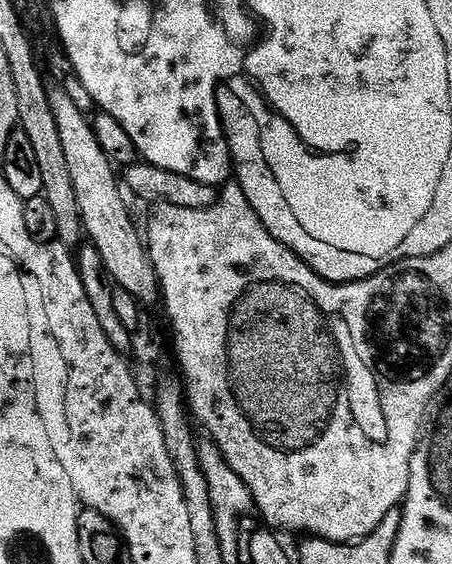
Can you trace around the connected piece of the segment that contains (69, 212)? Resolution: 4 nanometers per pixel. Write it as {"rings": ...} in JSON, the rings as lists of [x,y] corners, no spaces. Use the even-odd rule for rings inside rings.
{"rings":[[[39,110],[30,112],[20,121],[28,138],[32,138],[32,147],[36,150],[36,158],[33,163],[38,167],[38,176],[42,179],[42,188],[46,191],[48,211],[56,218],[58,227],[57,241],[66,248],[79,247],[84,240],[84,229],[80,206],[77,205],[76,190],[73,189],[72,177],[68,170],[68,161],[64,154],[64,145],[60,140],[60,131],[56,126],[56,120],[49,111]]]}

